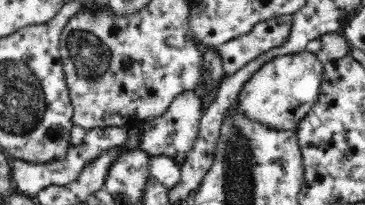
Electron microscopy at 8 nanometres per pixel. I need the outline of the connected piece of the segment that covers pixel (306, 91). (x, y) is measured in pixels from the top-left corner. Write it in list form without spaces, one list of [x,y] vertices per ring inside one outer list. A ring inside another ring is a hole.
[[[311,52],[285,54],[263,63],[243,83],[234,108],[251,123],[276,131],[296,131],[315,106],[320,93],[323,65]]]

